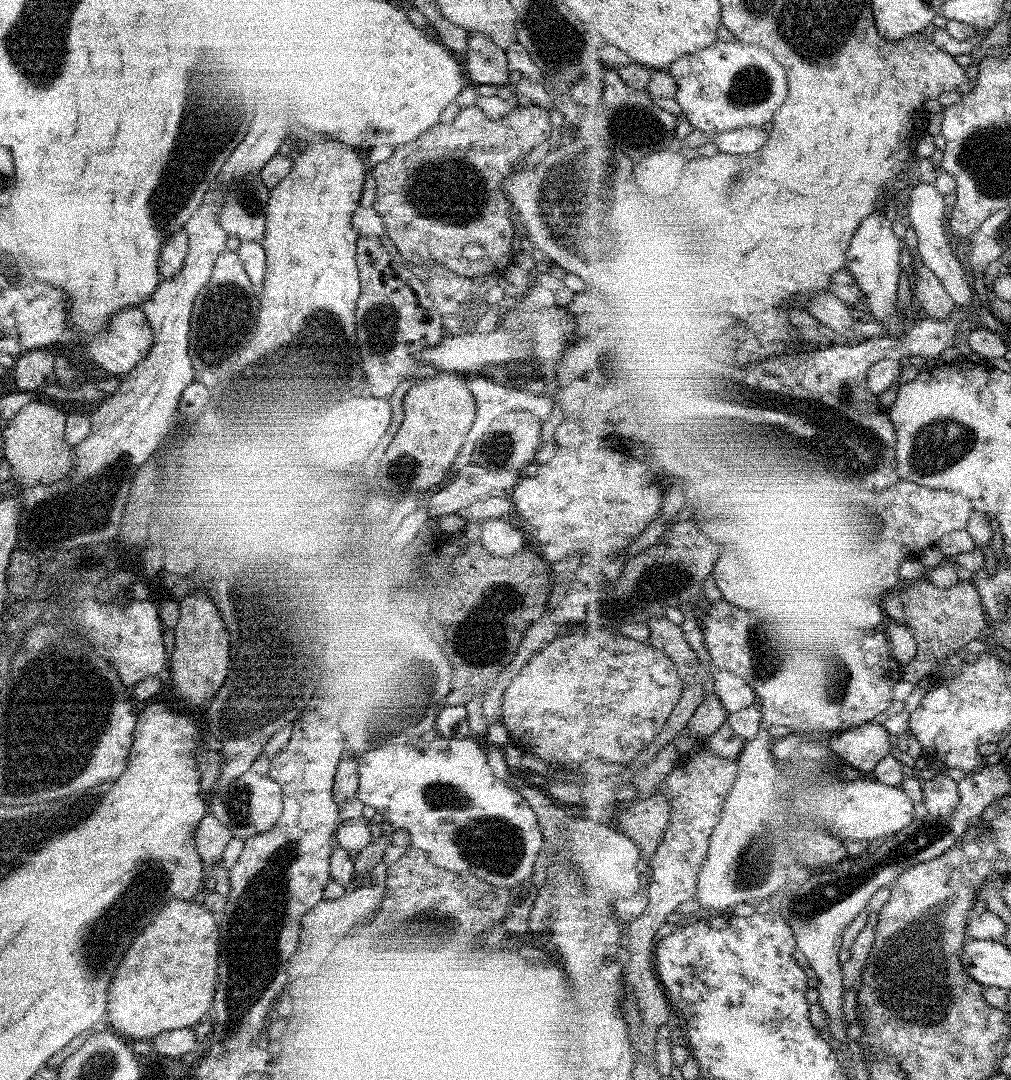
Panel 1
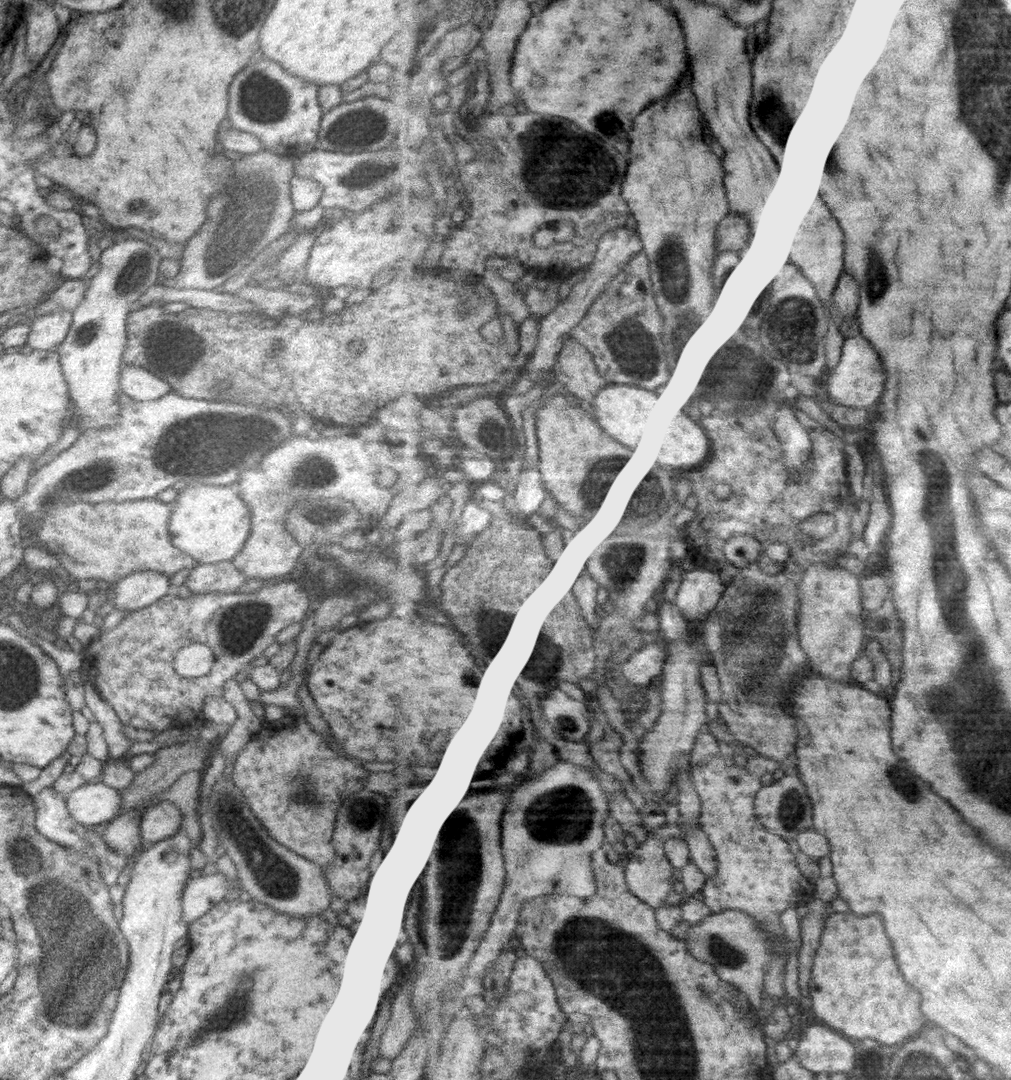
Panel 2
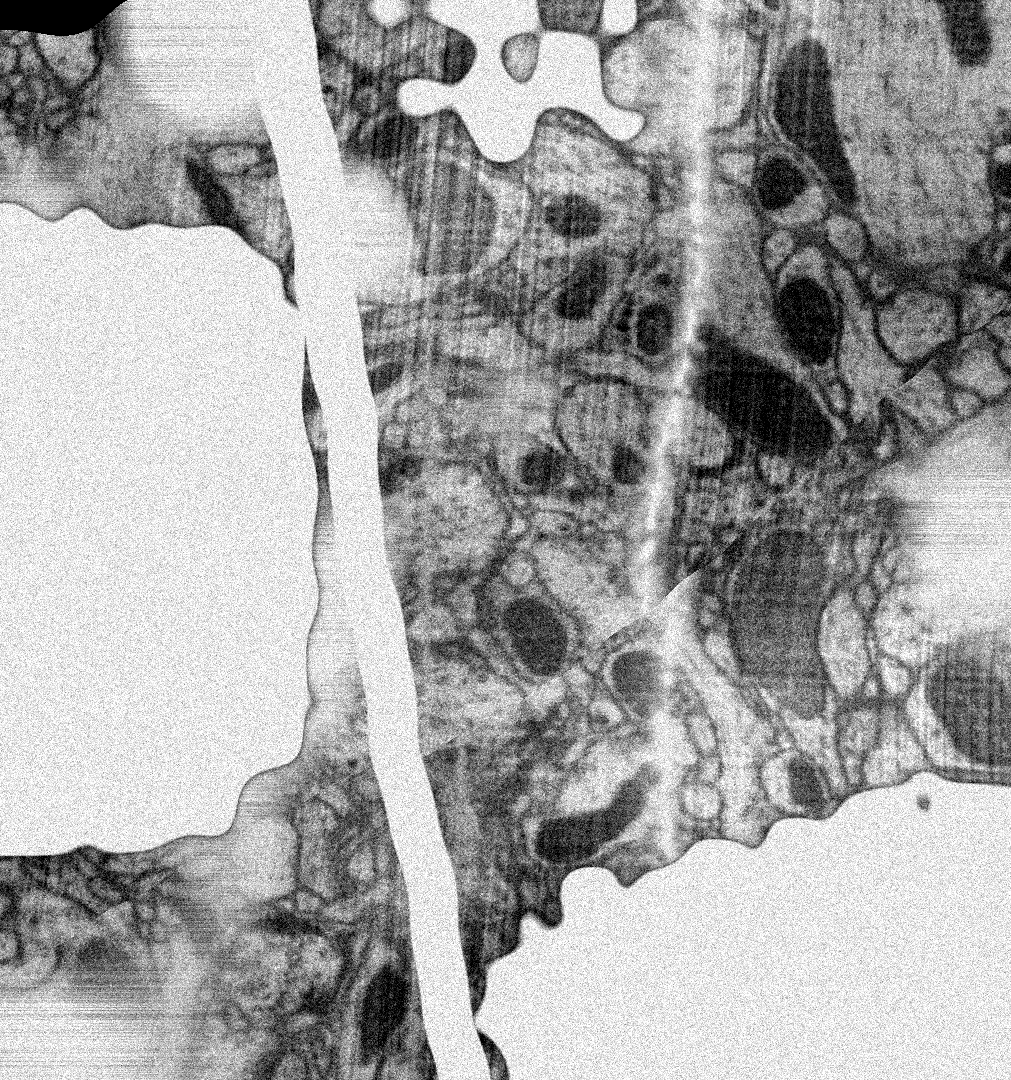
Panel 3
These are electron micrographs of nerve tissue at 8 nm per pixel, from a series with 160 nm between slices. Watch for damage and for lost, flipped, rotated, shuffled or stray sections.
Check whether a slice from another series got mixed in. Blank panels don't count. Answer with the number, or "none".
none

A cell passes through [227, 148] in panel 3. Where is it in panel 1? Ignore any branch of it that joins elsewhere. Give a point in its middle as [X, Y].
[743, 141]

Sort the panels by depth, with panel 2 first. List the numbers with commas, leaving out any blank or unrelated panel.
2, 1, 3

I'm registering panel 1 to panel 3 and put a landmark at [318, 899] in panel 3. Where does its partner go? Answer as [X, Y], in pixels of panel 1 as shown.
[691, 898]

